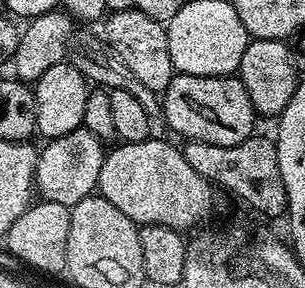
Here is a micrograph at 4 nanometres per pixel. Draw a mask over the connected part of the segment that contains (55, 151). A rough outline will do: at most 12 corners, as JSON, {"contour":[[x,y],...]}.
{"contour":[[81,126],[36,157],[43,199],[93,195],[105,141]]}

